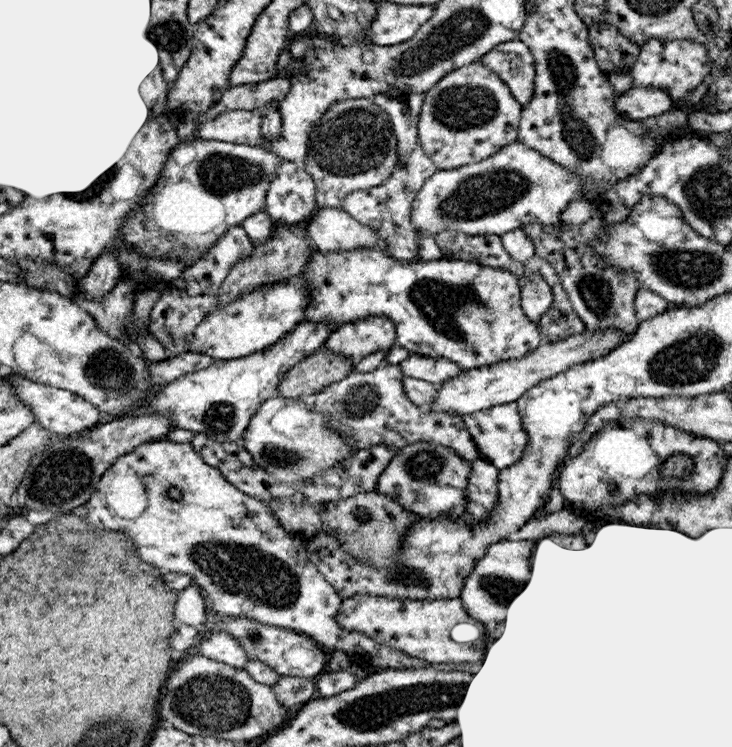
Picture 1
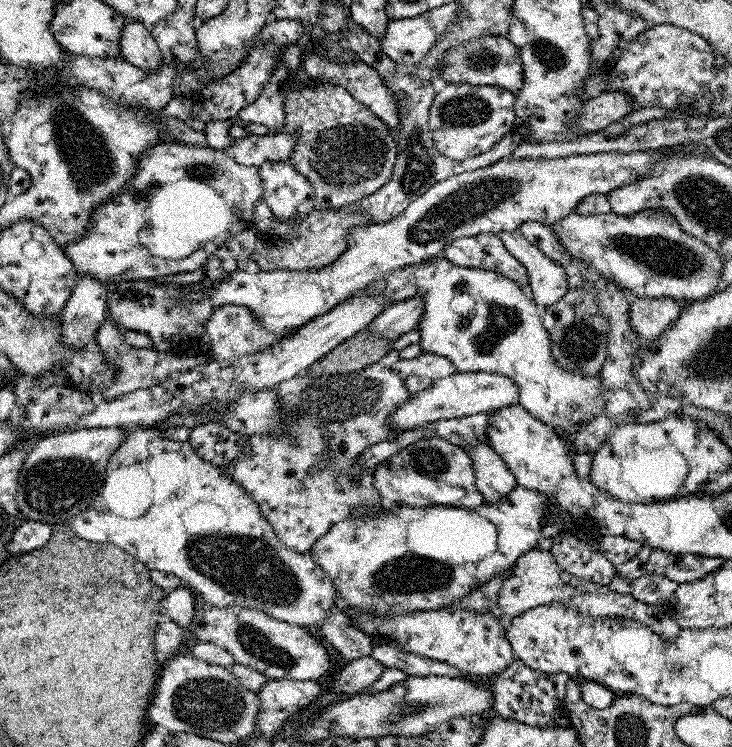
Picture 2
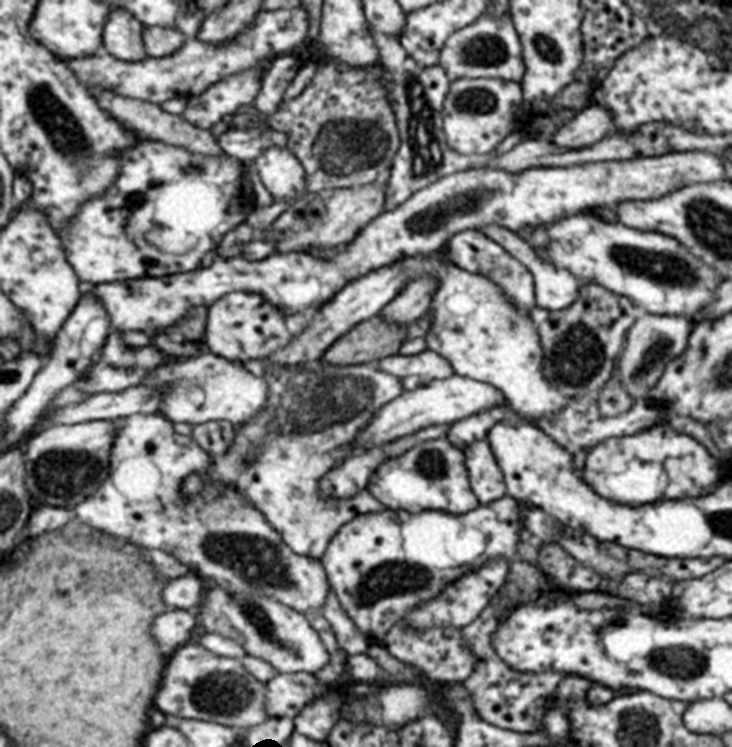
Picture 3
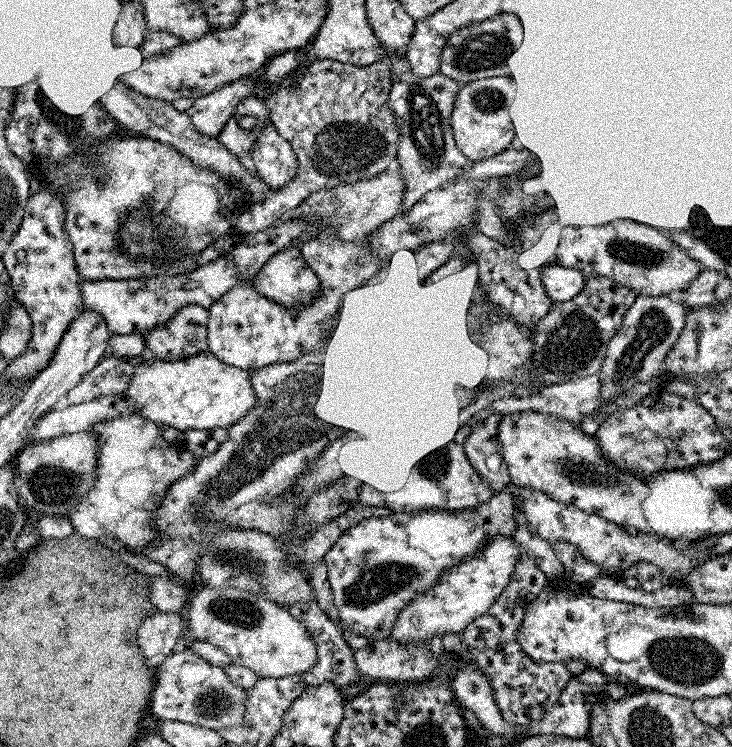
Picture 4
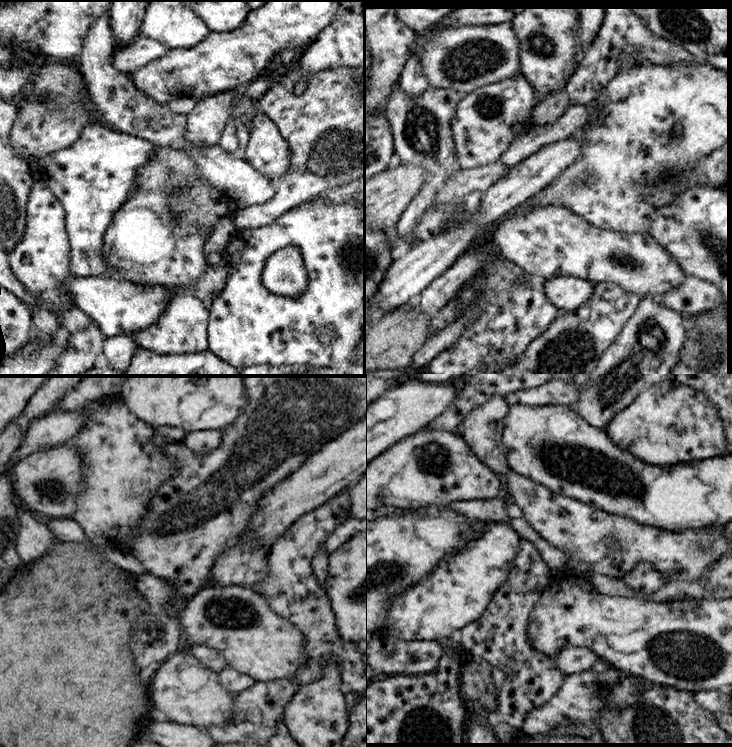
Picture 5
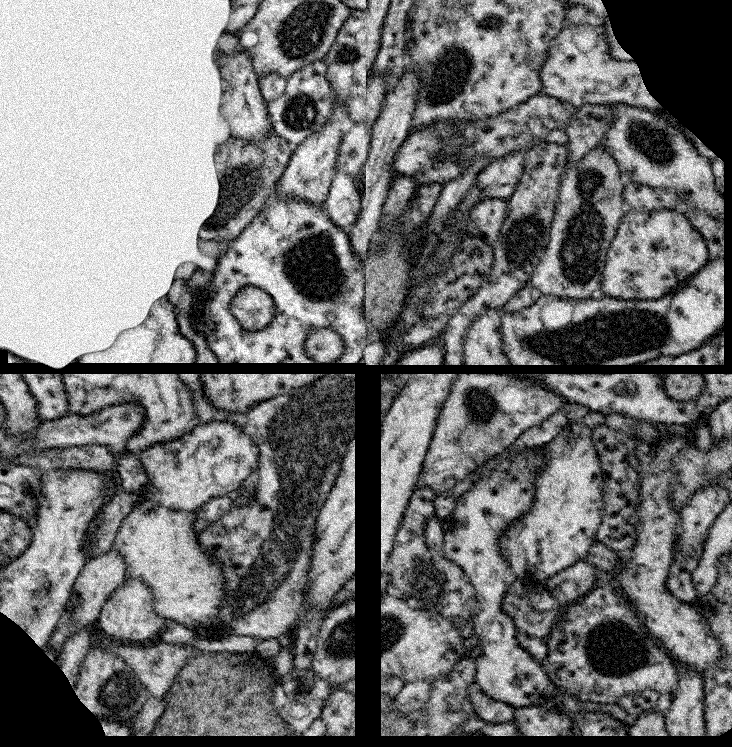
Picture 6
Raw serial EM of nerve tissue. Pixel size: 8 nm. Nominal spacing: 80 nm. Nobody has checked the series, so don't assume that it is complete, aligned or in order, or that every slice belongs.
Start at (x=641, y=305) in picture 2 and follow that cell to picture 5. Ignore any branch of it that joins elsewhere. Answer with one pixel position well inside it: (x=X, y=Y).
(x=638, y=364)

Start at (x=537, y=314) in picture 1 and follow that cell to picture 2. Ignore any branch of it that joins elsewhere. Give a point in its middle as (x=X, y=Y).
(x=548, y=281)

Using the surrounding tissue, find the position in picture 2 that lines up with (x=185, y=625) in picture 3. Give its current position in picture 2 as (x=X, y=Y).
(x=174, y=634)

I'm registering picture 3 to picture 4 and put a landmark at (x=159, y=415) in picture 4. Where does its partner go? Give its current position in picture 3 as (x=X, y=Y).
(x=163, y=408)

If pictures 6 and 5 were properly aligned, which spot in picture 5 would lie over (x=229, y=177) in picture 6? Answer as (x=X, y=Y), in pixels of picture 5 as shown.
(x=332, y=142)

